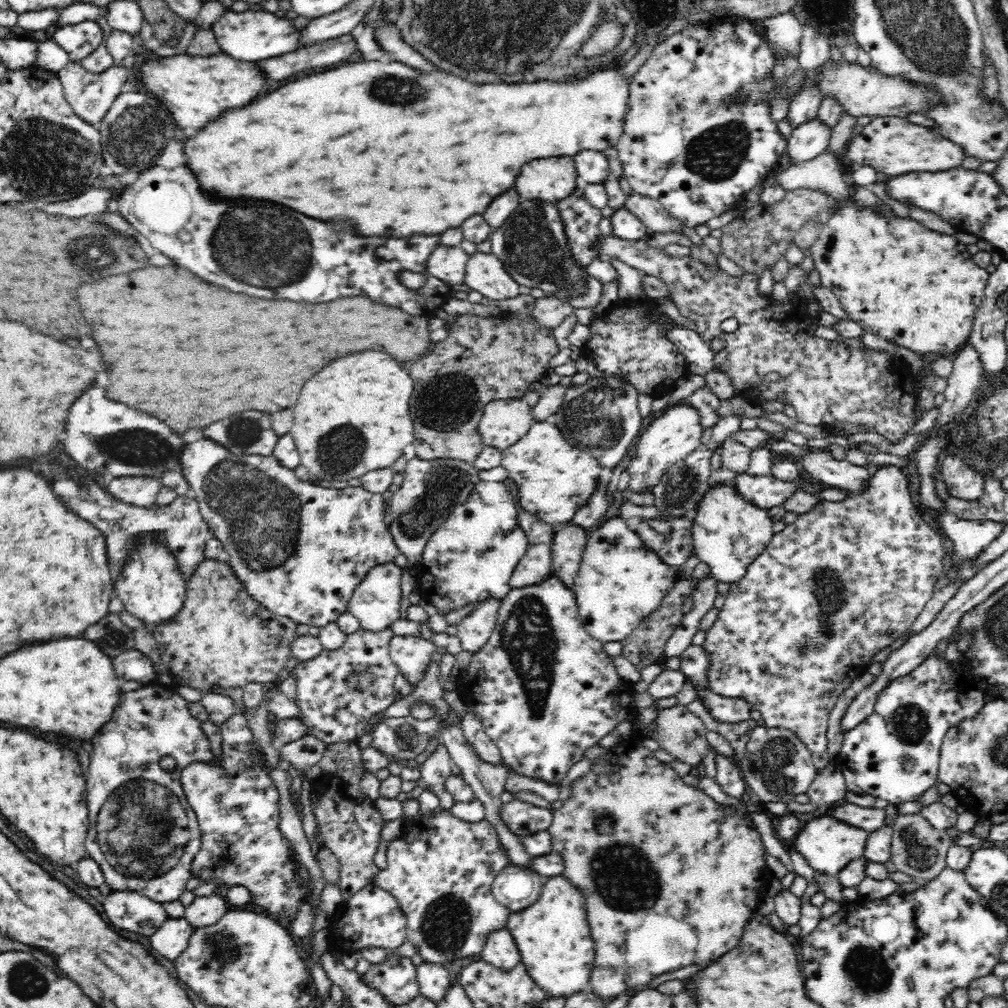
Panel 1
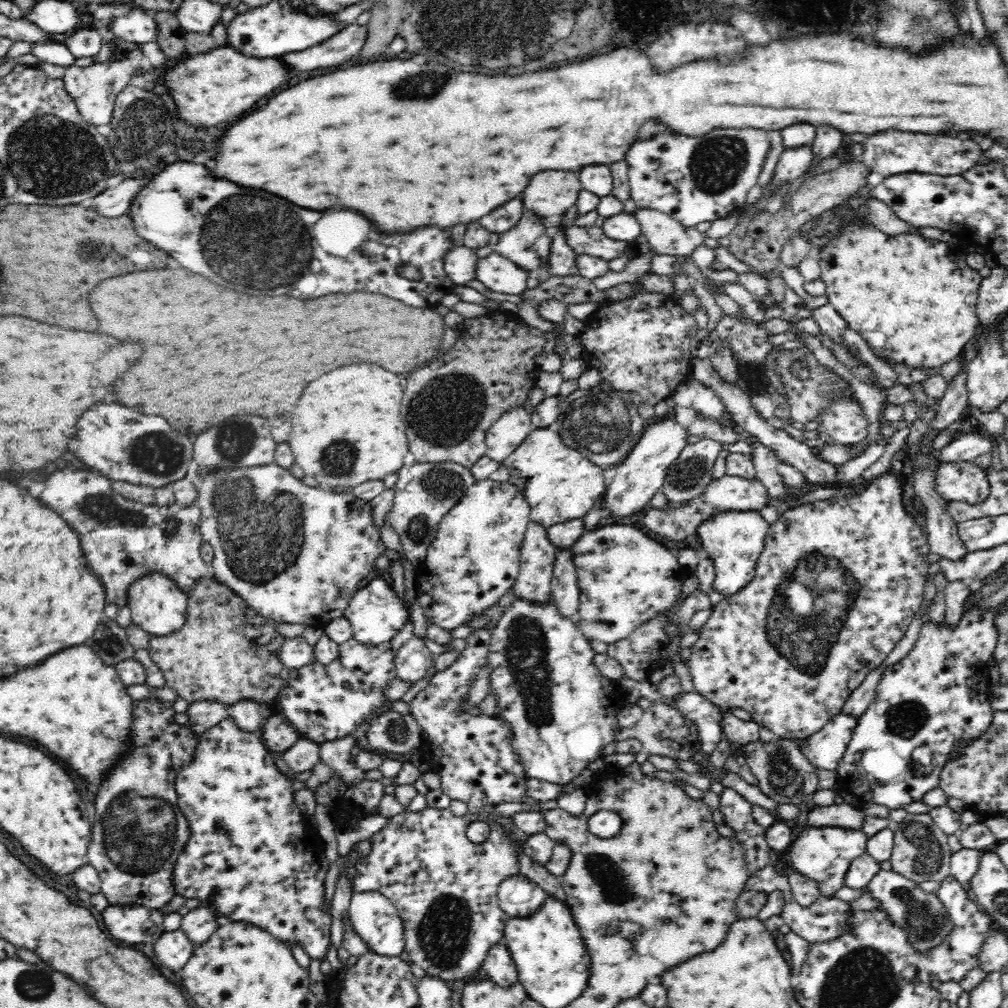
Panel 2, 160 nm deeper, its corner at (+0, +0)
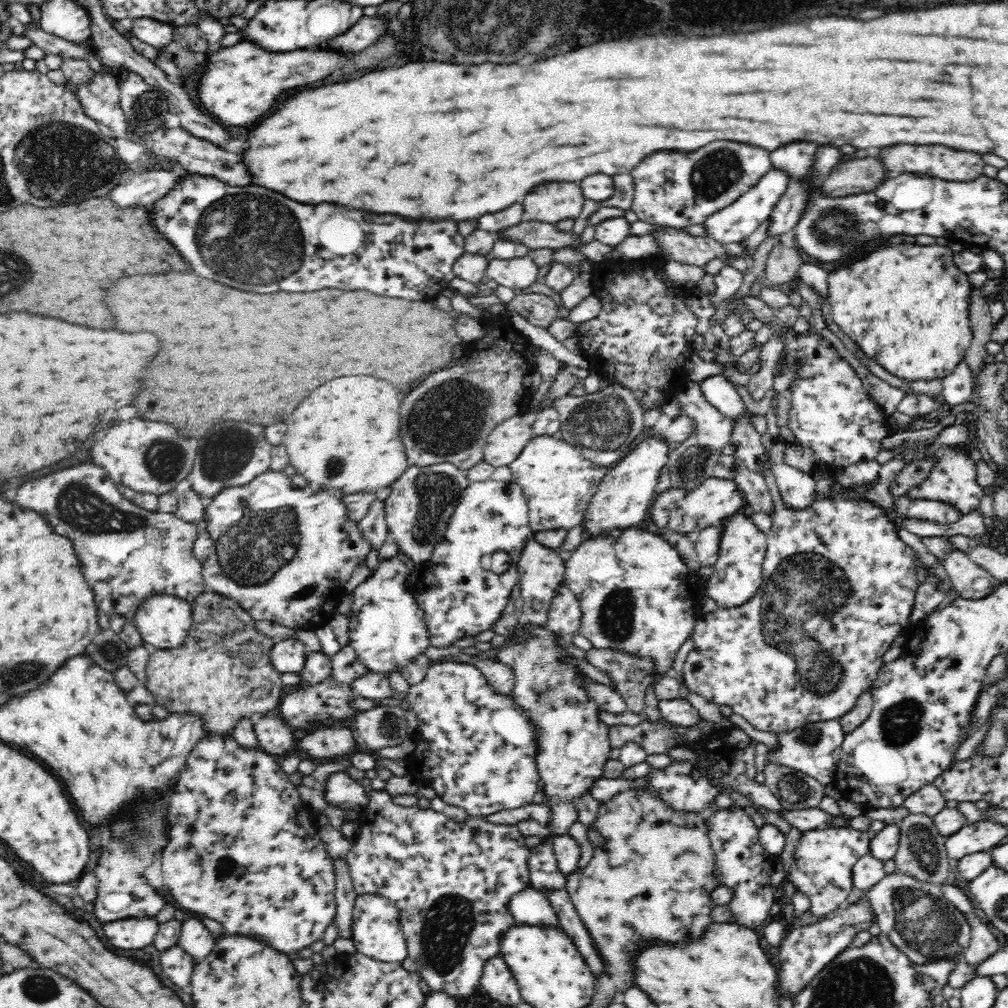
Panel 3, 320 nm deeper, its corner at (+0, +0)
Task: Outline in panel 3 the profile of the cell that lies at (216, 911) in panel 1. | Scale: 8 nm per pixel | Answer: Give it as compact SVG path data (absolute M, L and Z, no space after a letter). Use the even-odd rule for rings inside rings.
M192 916L183 921L177 942L194 960L203 961L214 948L216 939L202 923L202 918Z

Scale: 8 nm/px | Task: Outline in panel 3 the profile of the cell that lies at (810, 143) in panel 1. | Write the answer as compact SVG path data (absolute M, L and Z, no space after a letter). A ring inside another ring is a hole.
M772 168L760 178L756 186L750 188L748 192L744 192L733 204L722 208L719 212L712 213L704 220L705 236L723 245L737 248L762 222L770 218L770 214L774 211L782 194L787 190L788 179L786 172Z

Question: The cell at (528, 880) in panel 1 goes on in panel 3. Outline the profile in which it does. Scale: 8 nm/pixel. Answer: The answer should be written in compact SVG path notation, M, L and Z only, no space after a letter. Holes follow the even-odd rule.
M532 887L510 899L509 911L518 925L562 929L548 897Z

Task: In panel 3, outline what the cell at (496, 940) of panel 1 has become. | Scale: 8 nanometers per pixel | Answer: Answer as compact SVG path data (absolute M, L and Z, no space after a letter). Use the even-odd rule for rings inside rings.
M500 956L487 960L480 984L486 994L502 1006L516 1006L523 1001L514 975Z

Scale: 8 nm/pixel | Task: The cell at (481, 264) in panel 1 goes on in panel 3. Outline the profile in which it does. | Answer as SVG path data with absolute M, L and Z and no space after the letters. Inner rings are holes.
M527 255L510 260L493 259L486 270L486 279L492 279L512 290L532 286L534 282L540 281L538 276L539 267Z

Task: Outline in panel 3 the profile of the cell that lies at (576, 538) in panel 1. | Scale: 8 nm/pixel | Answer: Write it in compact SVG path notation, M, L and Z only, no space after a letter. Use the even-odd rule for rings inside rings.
M562 583L550 603L547 629L556 638L565 637L580 630L581 619L582 612L576 595Z

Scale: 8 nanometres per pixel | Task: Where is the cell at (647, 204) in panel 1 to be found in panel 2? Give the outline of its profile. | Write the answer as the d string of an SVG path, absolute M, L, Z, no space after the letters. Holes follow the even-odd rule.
M636 210L641 233L646 236L656 255L687 256L704 244L705 234L696 227L687 227L656 210Z

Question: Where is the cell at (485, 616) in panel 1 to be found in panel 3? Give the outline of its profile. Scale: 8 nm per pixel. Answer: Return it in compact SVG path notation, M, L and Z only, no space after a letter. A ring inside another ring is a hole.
M447 657L432 660L427 676L420 684L411 686L406 701L419 720L417 731L421 747L406 758L408 775L417 783L428 783L446 806L463 808L469 818L533 803L541 780L537 769L539 732L513 696L496 693L479 668Z

